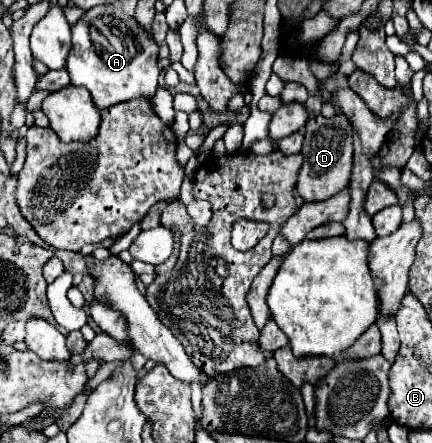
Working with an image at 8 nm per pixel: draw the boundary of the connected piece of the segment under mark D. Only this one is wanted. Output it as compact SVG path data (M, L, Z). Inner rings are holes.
M322 115L308 119L304 135L304 165L298 175L296 191L304 201L326 201L328 197L338 195L346 185L352 169L352 127L348 125L346 115L334 115L324 119Z

